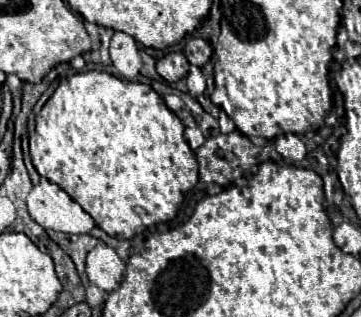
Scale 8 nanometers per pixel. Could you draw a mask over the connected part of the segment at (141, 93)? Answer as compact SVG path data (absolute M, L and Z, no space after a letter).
M81 71L63 79L37 115L37 137L31 141L31 161L41 177L59 185L83 205L95 223L111 237L131 239L145 229L171 221L185 193L197 183L197 159L191 153L179 117L151 85L123 81L103 71Z

